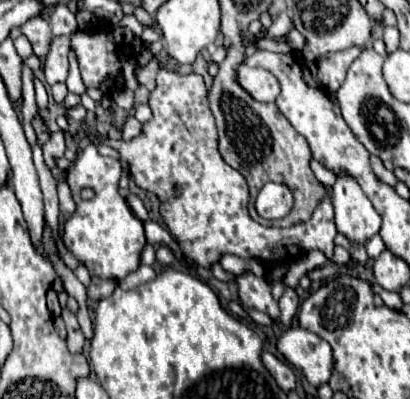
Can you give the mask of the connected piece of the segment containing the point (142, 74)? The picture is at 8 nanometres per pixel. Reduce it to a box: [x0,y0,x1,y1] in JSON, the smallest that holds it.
[135,58,159,90]

